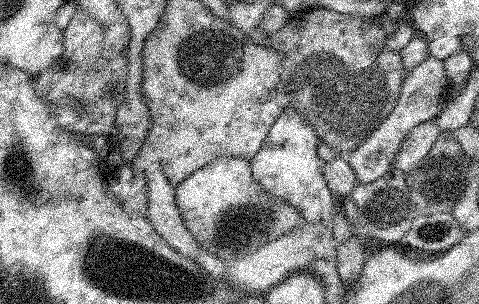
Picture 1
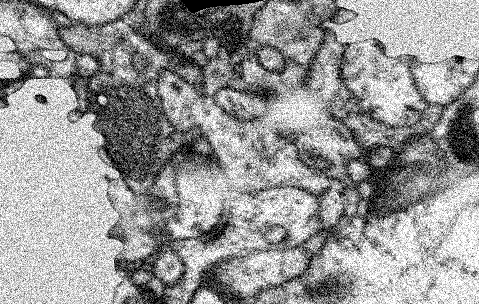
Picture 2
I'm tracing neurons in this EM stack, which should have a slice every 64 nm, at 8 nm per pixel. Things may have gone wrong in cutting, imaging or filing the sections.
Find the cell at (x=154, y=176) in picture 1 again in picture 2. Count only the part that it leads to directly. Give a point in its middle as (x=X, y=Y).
(x=331, y=204)

